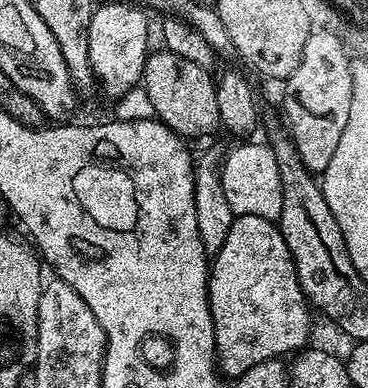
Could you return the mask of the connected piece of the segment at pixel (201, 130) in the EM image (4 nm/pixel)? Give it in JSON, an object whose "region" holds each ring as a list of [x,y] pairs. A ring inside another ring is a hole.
{"region":[[[159,49],[148,56],[141,85],[153,103],[155,117],[169,126],[177,136],[190,139],[203,137],[220,128],[216,80],[211,75],[207,69],[198,67],[197,63],[173,55],[166,49]]]}

